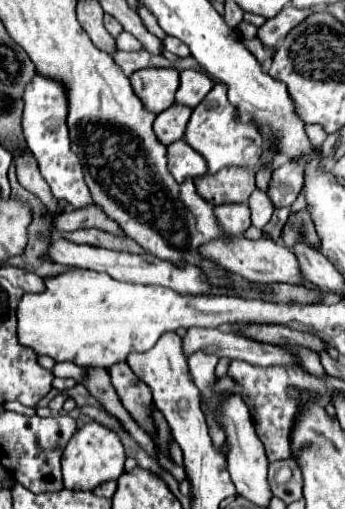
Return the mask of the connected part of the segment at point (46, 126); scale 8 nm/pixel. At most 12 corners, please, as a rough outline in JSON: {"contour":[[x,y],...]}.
{"contour":[[36,75],[24,139],[52,195],[90,205],[70,149],[66,87]]}

